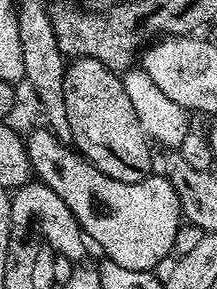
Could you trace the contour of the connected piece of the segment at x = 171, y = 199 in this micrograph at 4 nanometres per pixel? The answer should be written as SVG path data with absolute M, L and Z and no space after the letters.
M45 126L34 127L28 133L25 152L29 155L30 167L36 179L51 190L55 190L59 198L63 198L63 202L76 218L77 225L81 227L82 233L92 243L94 240L101 247L100 255L104 259L115 262L120 268L147 272L156 269L158 267L156 264L172 250L173 243L177 240L177 227L183 224L183 217L179 198L171 182L167 182L165 177L150 174L147 179L139 182L119 182L115 178L107 178L107 174L99 171L68 143L61 143L55 133Z

